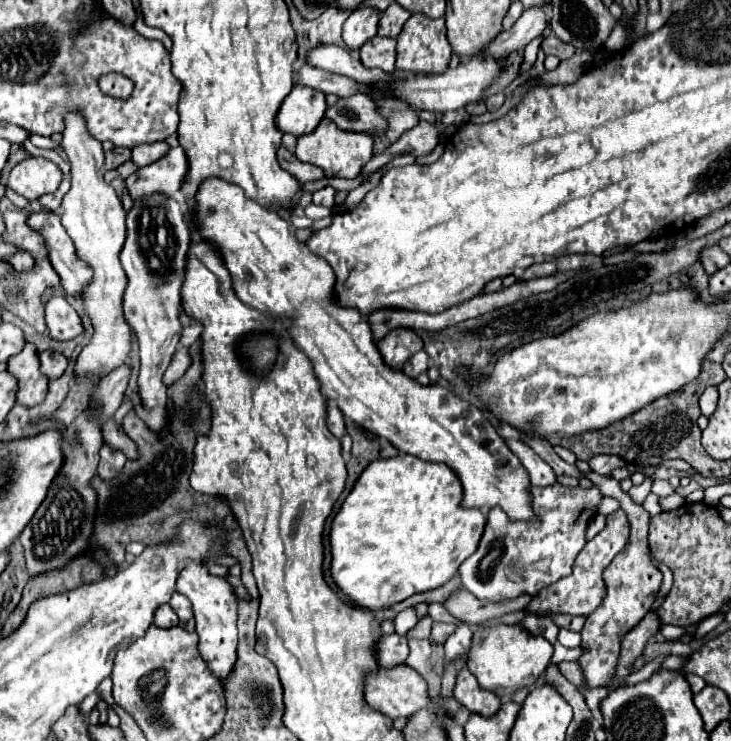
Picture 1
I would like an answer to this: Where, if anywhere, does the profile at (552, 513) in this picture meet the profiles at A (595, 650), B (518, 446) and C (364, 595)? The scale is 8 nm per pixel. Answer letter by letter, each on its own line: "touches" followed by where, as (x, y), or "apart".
A: touches (599, 489)
B: touches (543, 486)
C: touches (476, 547)

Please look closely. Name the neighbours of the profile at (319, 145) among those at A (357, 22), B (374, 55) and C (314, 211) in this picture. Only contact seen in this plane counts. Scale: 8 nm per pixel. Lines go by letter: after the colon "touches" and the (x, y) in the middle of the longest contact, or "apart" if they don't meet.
A: apart
B: apart
C: apart

